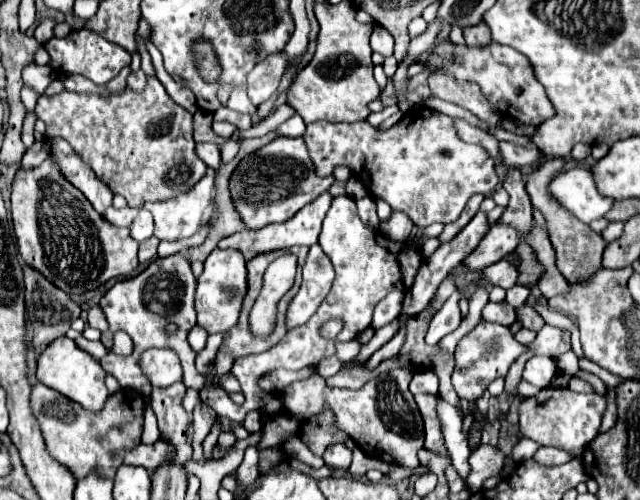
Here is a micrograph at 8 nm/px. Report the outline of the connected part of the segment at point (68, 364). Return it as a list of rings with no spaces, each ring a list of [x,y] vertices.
[[[57,337],[55,341],[51,341],[47,345],[47,349],[39,355],[37,359],[37,379],[39,383],[59,391],[61,395],[69,397],[71,401],[77,401],[79,405],[83,405],[89,411],[97,411],[105,405],[105,399],[109,397],[109,391],[105,387],[105,371],[99,365],[97,359],[93,359],[89,353],[85,353],[83,349],[79,349],[75,345],[75,341],[71,341],[69,337]]]

